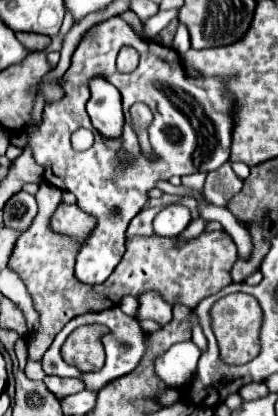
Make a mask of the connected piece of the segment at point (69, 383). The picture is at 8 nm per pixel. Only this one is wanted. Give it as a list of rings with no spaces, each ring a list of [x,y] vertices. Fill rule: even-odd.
[[[44,376],[44,384],[46,388],[50,388],[50,392],[54,392],[54,396],[58,400],[70,396],[70,394],[76,394],[76,392],[82,392],[84,390],[84,384],[82,380],[78,378],[58,378],[58,376]]]

